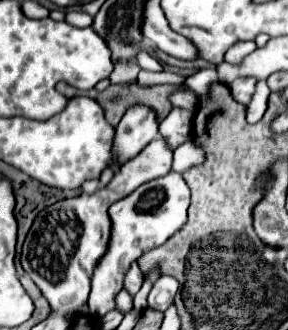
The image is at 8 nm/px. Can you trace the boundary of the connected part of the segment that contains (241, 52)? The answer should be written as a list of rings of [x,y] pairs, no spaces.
[[[237,42],[235,46],[231,46],[231,50],[227,50],[225,62],[231,62],[231,64],[243,62],[243,58],[245,58],[247,54],[251,54],[255,48],[257,48],[257,46],[255,46],[253,42]]]

